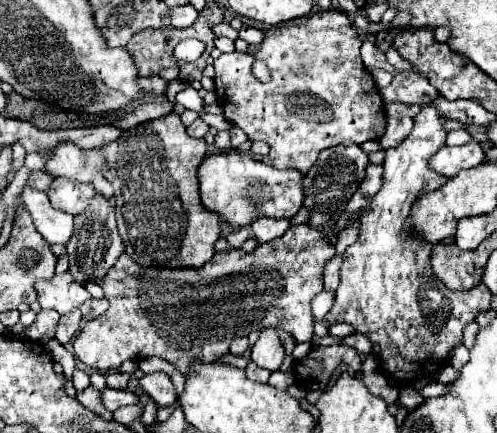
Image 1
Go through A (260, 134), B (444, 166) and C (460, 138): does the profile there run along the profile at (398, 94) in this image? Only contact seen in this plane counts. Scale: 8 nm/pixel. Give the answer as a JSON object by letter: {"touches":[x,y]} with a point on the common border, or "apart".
{"A":{"touches":[380,96]},"B":"apart","C":"apart"}

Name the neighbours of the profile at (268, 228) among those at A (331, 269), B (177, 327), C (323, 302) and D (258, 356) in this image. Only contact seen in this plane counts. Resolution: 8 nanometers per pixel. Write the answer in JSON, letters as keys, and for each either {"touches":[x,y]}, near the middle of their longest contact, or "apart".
{"A":"apart","B":{"touches":[275,238]},"C":"apart","D":"apart"}

